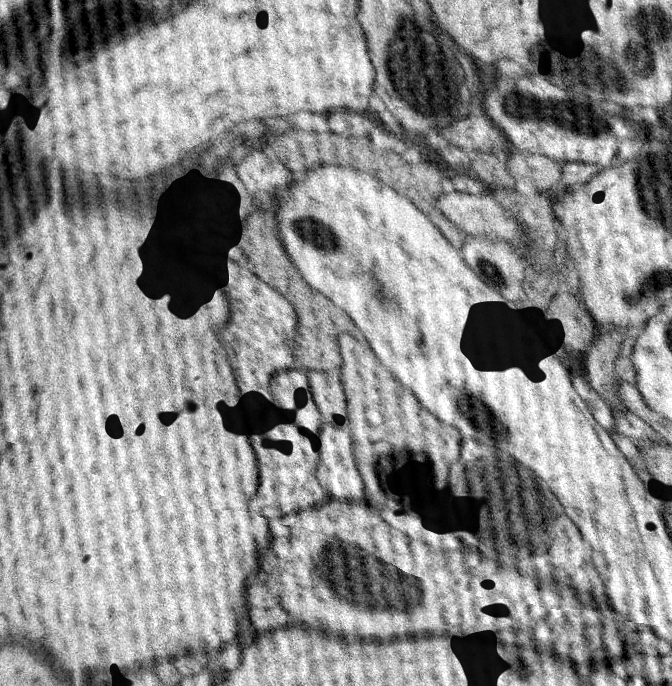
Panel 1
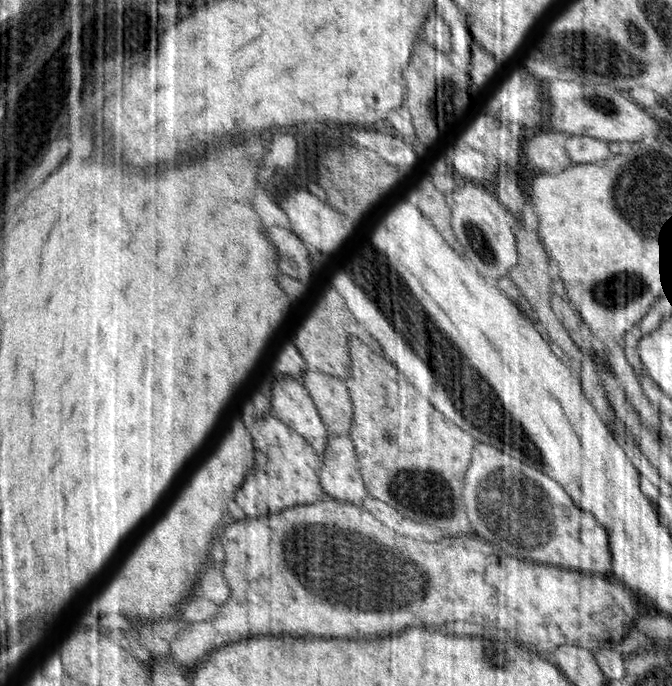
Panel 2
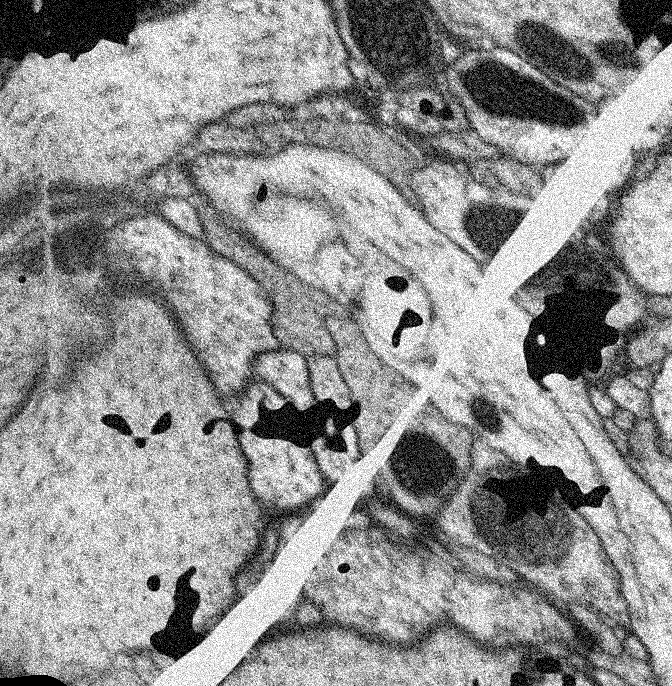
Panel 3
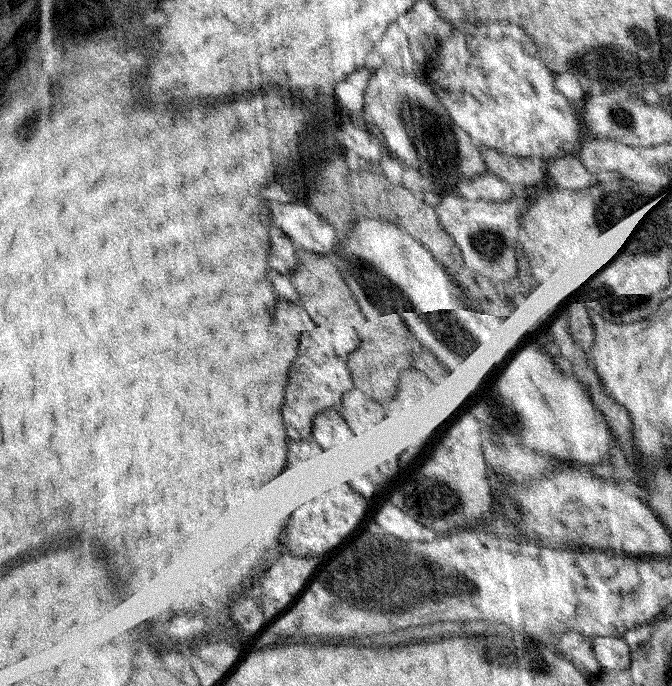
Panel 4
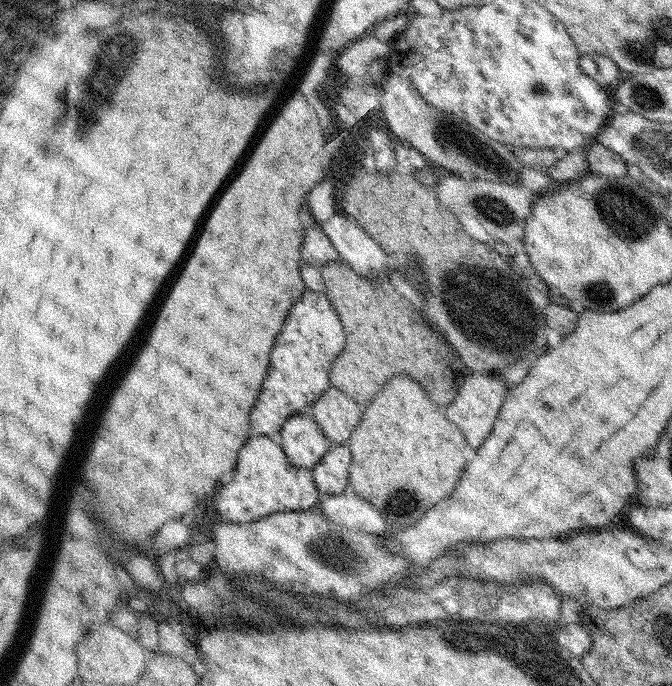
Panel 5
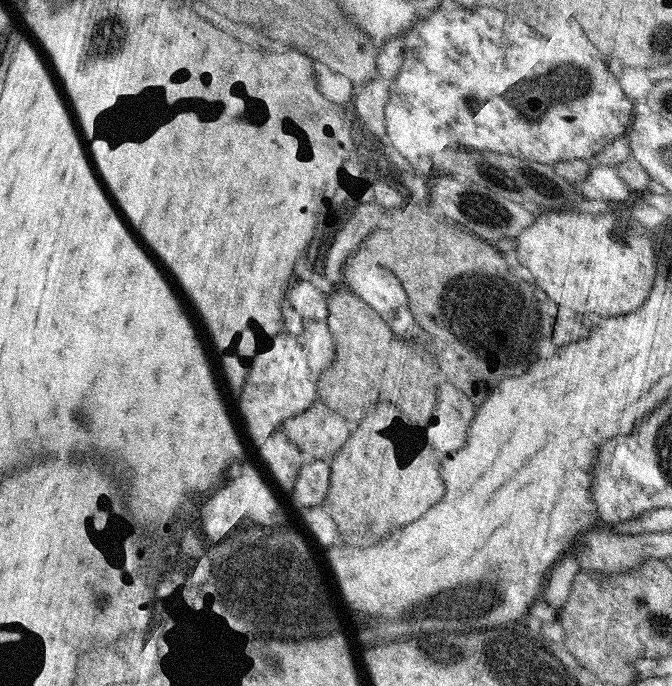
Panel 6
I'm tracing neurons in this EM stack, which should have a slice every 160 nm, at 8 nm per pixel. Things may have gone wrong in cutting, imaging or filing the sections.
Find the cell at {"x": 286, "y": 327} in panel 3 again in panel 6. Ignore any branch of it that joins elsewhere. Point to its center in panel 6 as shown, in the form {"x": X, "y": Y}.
{"x": 375, "y": 365}

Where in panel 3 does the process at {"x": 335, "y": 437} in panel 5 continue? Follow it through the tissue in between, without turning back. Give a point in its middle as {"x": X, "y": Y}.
{"x": 328, "y": 382}

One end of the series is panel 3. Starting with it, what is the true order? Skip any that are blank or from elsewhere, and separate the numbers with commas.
3, 1, 2, 4, 5, 6

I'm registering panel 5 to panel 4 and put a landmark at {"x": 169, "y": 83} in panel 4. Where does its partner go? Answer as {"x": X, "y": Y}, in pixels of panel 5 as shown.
{"x": 195, "y": 103}

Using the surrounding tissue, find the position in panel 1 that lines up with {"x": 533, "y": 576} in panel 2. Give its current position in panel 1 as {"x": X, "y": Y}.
{"x": 528, "y": 578}

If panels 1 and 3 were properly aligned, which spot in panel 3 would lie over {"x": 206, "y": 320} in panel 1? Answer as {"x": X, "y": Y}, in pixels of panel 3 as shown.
{"x": 206, "y": 314}

